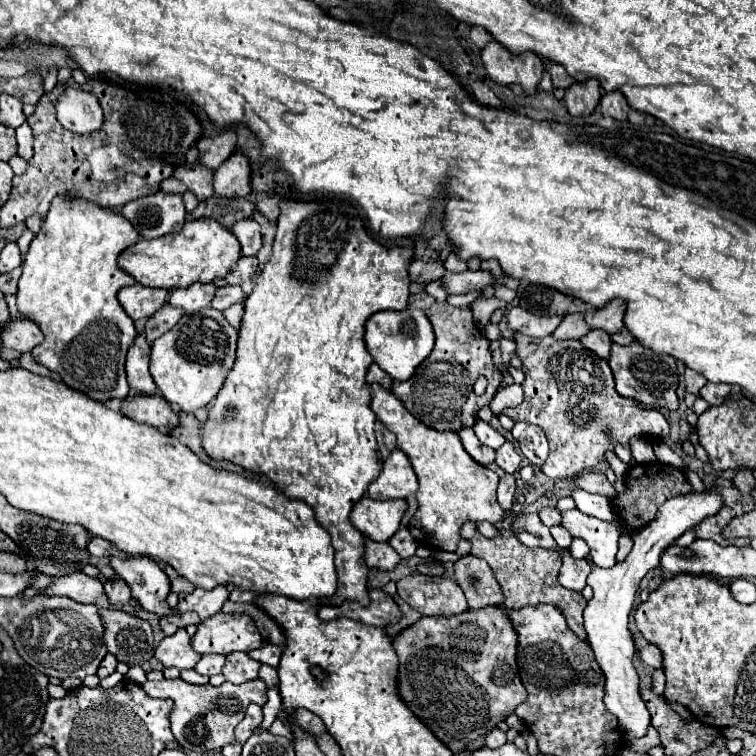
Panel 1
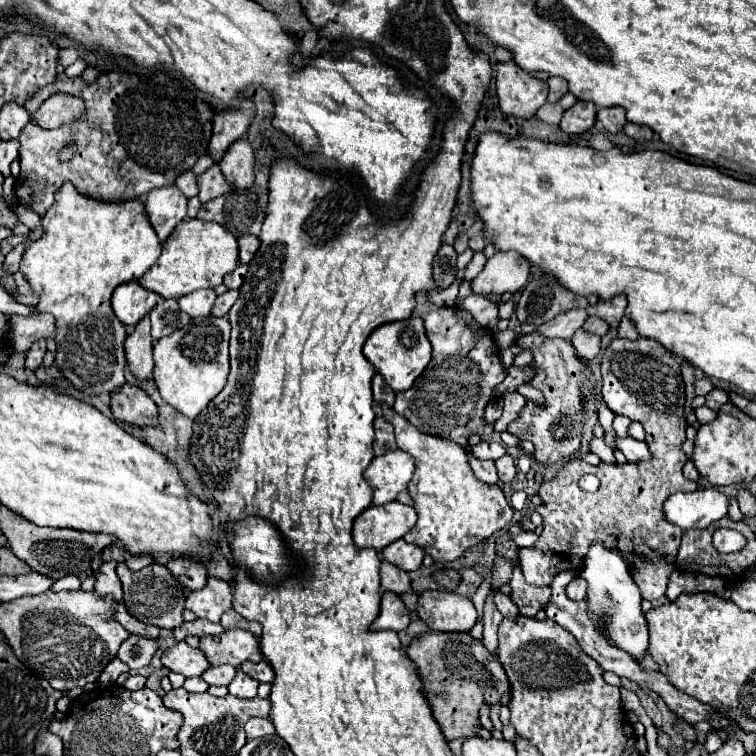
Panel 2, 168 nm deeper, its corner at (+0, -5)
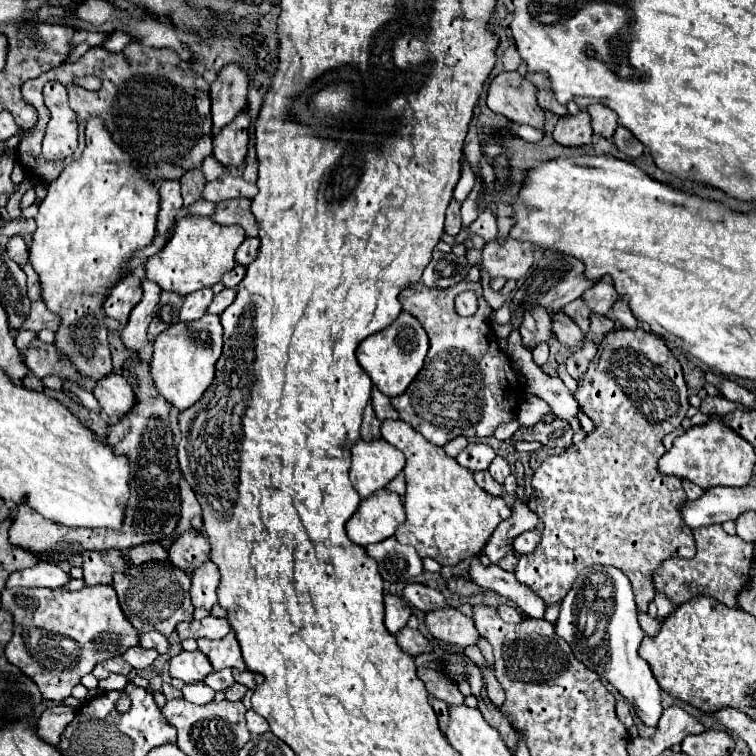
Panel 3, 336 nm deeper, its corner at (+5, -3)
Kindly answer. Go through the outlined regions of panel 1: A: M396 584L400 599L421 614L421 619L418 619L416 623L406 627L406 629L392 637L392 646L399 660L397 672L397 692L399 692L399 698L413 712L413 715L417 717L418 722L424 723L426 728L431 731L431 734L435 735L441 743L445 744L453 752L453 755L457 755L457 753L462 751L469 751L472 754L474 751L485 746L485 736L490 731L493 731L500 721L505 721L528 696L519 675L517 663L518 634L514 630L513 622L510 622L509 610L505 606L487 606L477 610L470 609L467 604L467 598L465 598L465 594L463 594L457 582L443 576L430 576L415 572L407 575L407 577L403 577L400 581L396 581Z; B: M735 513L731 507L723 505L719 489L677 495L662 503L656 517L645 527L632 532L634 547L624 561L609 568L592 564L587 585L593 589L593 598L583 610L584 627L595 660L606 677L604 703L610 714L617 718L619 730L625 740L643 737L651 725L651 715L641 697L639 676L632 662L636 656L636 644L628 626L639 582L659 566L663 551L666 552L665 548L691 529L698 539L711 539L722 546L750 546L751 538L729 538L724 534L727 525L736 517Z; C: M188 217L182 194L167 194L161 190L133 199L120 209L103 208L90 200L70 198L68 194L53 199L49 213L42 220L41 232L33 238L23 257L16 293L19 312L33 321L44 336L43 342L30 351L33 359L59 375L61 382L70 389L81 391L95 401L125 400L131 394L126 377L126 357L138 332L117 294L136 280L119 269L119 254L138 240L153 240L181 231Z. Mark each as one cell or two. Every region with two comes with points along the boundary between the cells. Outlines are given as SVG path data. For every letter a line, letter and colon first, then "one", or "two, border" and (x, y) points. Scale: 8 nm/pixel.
A: two, border (469, 609), (466, 608), (456, 614), (421, 616)
B: two, border (723, 505), (714, 514), (709, 514), (704, 518), (694, 529)
C: two, border (119, 209), (120, 214), (136, 230), (138, 239)

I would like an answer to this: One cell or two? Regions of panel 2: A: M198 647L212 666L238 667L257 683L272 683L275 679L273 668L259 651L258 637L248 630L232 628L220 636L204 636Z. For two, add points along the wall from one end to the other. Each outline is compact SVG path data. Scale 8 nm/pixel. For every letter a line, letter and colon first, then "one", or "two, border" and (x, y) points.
A: two, border (263, 660), (261, 659), (257, 662), (246, 660), (239, 667)

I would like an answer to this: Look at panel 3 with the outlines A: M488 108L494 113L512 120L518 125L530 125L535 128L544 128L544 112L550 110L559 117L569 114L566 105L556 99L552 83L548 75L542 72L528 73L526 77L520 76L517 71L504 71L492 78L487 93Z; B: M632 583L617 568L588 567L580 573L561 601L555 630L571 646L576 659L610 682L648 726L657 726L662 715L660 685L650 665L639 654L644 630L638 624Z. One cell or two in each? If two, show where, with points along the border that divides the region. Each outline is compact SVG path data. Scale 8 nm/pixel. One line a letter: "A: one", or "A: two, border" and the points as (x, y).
A: two, border (526, 76), (535, 87), (537, 103), (543, 109)
B: one

